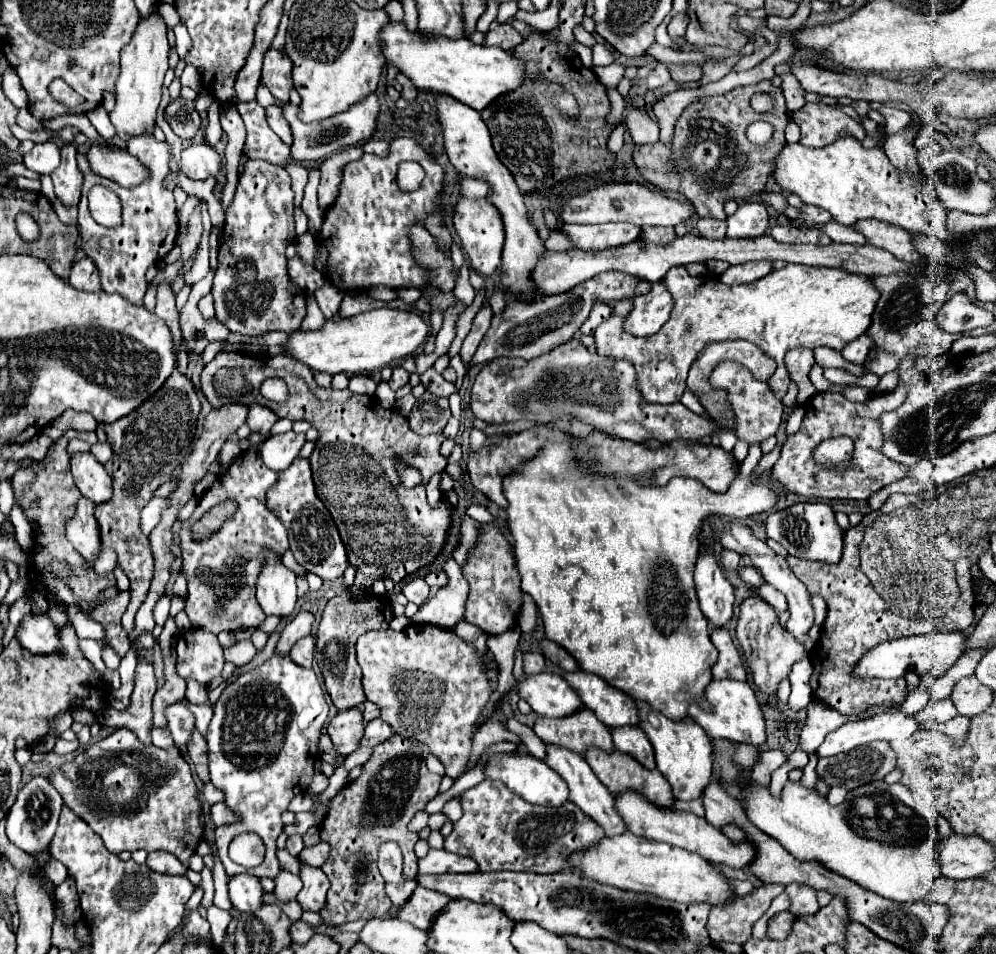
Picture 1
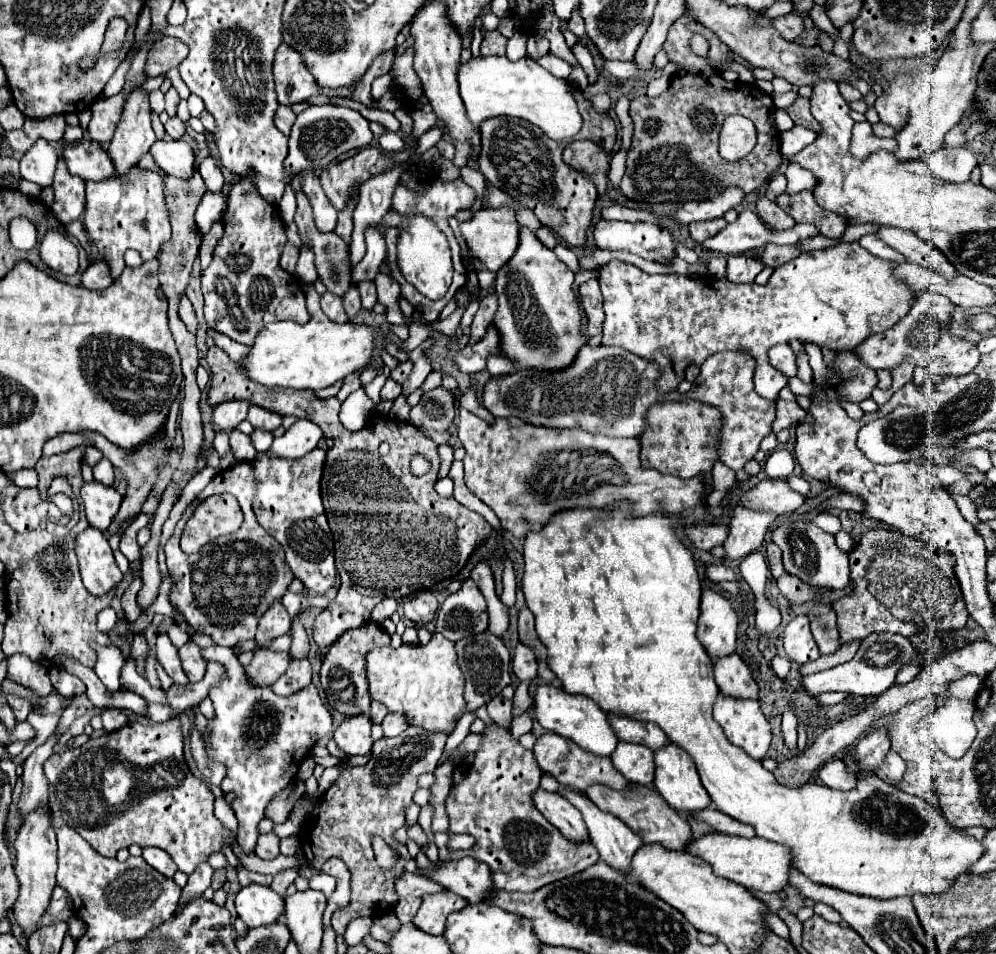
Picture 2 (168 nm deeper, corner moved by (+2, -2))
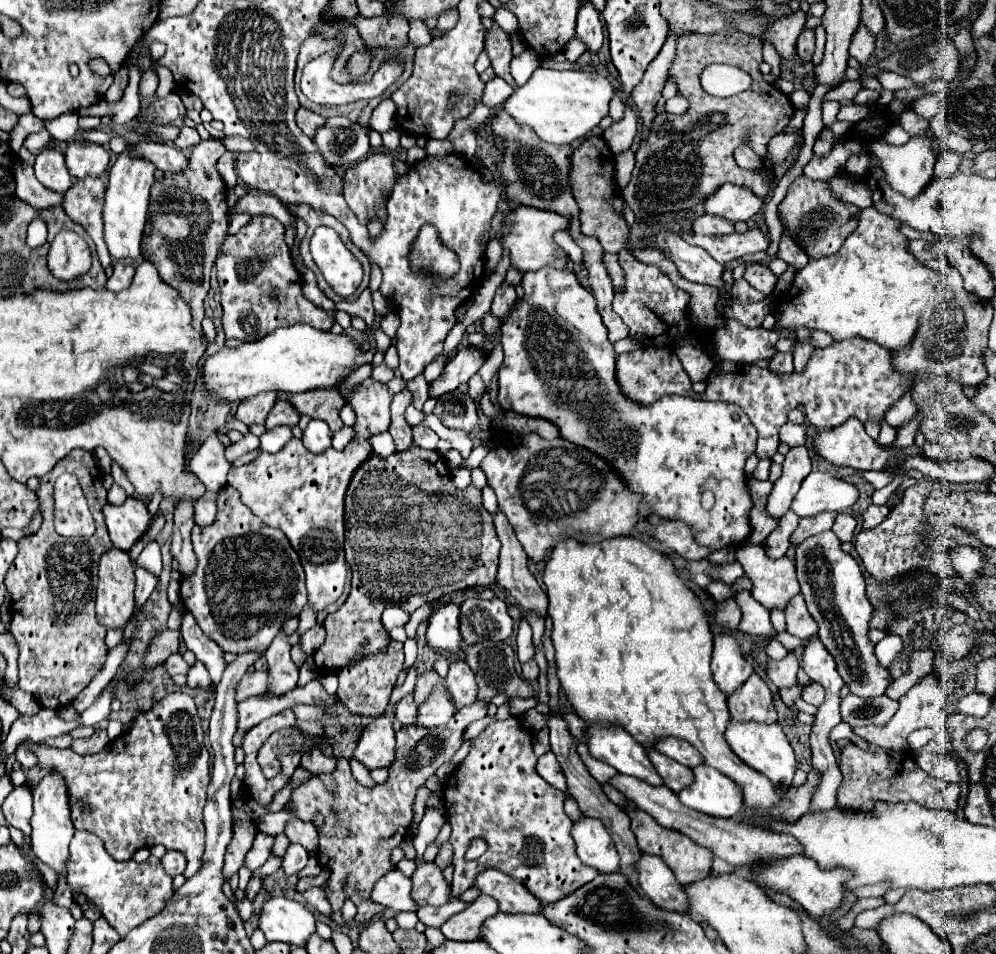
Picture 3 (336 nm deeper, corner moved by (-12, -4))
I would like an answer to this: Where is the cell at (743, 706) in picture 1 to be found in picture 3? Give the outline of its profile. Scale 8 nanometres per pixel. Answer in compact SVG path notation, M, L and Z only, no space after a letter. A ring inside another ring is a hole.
M730 720L728 728L726 728L726 740L732 748L732 752L746 764L750 764L750 768L762 772L764 776L768 776L774 786L780 788L788 788L796 770L796 756L786 740L786 734L780 726L780 722L772 722L772 724L762 724L762 722L734 722Z

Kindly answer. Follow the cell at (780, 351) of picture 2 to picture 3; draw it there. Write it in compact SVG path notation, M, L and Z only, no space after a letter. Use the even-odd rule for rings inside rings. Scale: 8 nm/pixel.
M778 352L774 358L772 358L772 364L770 368L778 374L784 374L784 372L794 372L794 364L792 364L792 352Z

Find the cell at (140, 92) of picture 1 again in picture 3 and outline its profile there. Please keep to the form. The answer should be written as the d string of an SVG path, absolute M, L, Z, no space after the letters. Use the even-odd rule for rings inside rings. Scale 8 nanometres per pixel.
M124 150L114 166L110 168L108 188L106 188L106 202L102 210L104 220L104 238L112 258L138 258L140 256L140 240L148 212L148 196L154 184L154 170L156 166L144 158L134 156L132 152Z

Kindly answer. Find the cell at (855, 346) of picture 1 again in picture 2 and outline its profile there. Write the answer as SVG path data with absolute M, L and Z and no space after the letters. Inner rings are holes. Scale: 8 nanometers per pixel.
M920 292L914 298L910 312L890 330L866 338L858 348L862 362L874 370L892 370L900 362L910 362L916 368L924 368L930 376L964 376L976 368L980 352L976 344L950 334L950 322L954 304L936 292Z

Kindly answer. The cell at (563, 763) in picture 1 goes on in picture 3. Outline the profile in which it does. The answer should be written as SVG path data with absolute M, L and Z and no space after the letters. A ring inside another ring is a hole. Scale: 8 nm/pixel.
M642 852L634 864L638 874L640 890L654 900L660 908L670 908L678 912L686 912L686 894L682 886L676 882L670 868L664 864L662 856Z

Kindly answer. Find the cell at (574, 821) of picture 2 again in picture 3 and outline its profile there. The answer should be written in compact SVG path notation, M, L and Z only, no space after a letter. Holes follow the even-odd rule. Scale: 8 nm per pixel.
M582 816L572 822L572 838L576 842L576 852L578 858L600 870L600 872L614 872L618 870L620 856L616 852L616 846L598 818L588 818Z

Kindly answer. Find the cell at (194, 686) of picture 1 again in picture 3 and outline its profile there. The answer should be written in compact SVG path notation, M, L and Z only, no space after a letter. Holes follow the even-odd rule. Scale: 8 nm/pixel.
M174 654L174 656L170 656L166 660L166 668L168 668L170 676L174 676L174 674L188 674L190 664L186 664L186 660L180 654Z

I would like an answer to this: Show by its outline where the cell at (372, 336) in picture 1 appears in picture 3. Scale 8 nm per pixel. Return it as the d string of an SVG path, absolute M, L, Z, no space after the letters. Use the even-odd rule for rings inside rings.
M294 324L294 326L284 326L276 328L262 340L250 342L250 344L240 344L238 348L222 348L220 352L212 354L204 362L204 380L210 392L218 394L218 398L224 398L228 402L242 402L246 398L252 398L260 392L290 392L290 394L300 394L316 388L336 388L340 378L344 376L344 370L356 370L368 362L372 362L372 352L362 350L362 346L348 334L332 334L324 332L318 328L312 328L308 324Z

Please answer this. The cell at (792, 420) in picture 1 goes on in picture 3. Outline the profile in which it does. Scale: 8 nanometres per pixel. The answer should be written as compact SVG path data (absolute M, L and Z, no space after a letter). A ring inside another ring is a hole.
M806 446L790 448L782 466L784 466L784 472L774 482L774 488L772 488L768 502L766 502L766 514L772 516L776 522L780 522L782 516L790 510L792 498L796 496L804 476L808 476L812 472L808 448Z

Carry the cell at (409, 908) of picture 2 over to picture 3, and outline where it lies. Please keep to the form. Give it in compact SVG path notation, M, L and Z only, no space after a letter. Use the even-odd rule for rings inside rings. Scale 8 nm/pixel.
M452 900L444 906L430 906L430 904L424 904L418 908L418 918L420 922L424 922L426 926L434 926L434 928L440 928L452 914L460 912L462 908L466 906L466 902L460 902L460 900Z

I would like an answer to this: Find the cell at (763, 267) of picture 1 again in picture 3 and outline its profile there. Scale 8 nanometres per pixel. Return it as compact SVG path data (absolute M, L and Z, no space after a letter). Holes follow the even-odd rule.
M750 264L746 266L744 278L748 280L750 286L754 286L756 290L760 290L762 294L770 294L778 282L778 278L772 274L772 270L766 264Z

